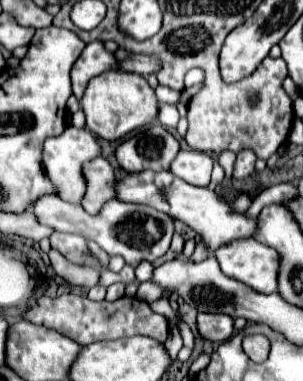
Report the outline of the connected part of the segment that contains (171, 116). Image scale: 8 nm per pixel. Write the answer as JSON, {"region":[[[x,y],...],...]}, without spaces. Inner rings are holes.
{"region":[[[161,104],[159,106],[159,122],[165,126],[165,128],[177,128],[177,122],[179,122],[179,112],[173,104]]]}

